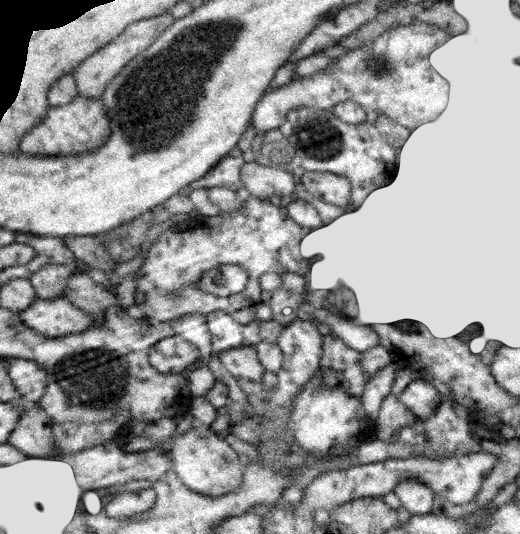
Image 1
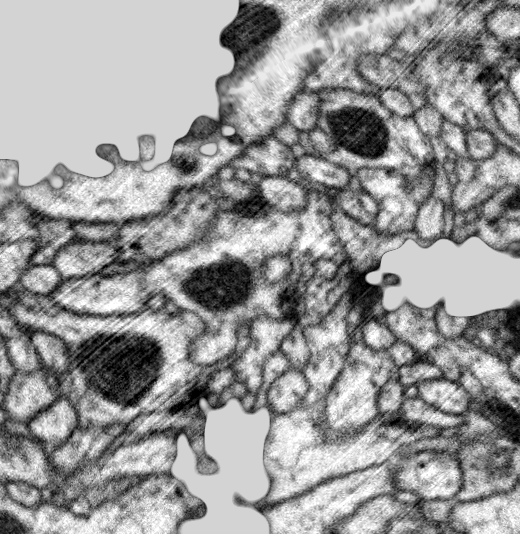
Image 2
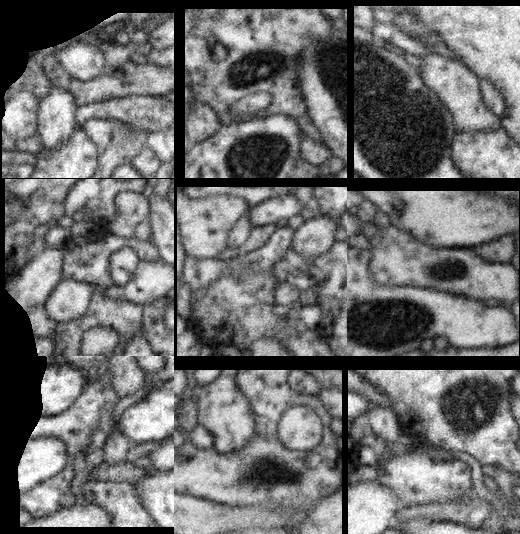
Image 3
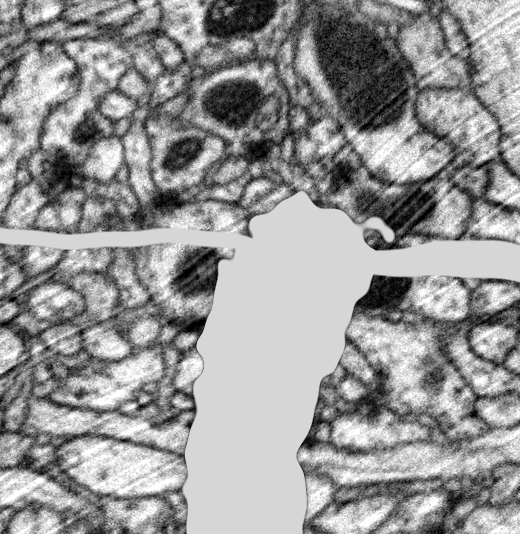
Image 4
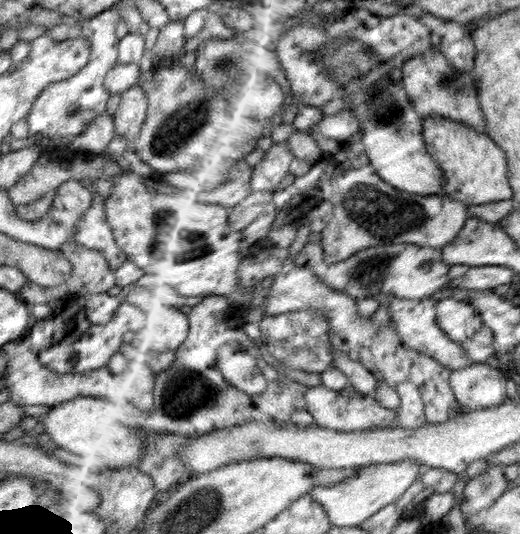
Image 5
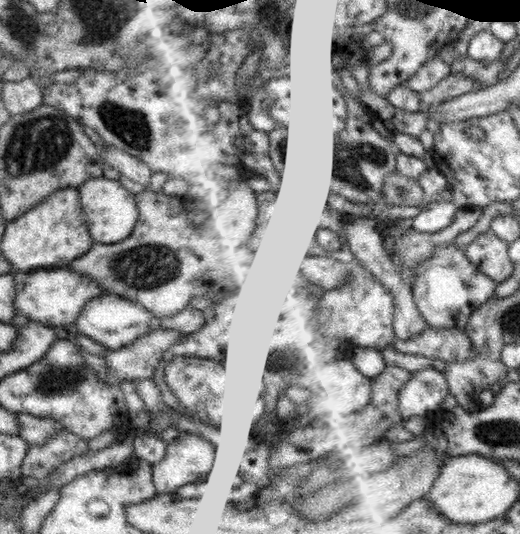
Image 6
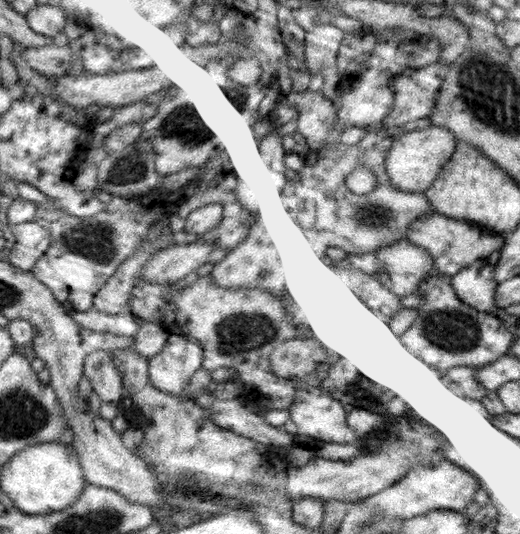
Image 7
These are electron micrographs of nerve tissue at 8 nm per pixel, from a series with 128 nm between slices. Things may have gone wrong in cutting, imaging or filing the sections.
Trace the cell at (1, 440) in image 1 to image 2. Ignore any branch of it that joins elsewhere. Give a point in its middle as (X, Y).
(27, 394)

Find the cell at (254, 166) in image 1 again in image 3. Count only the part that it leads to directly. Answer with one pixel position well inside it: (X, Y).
(270, 212)

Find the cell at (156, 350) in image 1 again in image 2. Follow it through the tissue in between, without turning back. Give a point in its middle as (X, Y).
(222, 280)

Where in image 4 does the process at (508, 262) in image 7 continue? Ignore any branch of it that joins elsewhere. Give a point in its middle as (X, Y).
(506, 188)

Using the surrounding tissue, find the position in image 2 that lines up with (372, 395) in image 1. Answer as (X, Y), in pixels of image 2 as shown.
(393, 396)

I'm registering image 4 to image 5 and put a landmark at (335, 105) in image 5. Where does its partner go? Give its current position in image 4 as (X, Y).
(336, 104)

